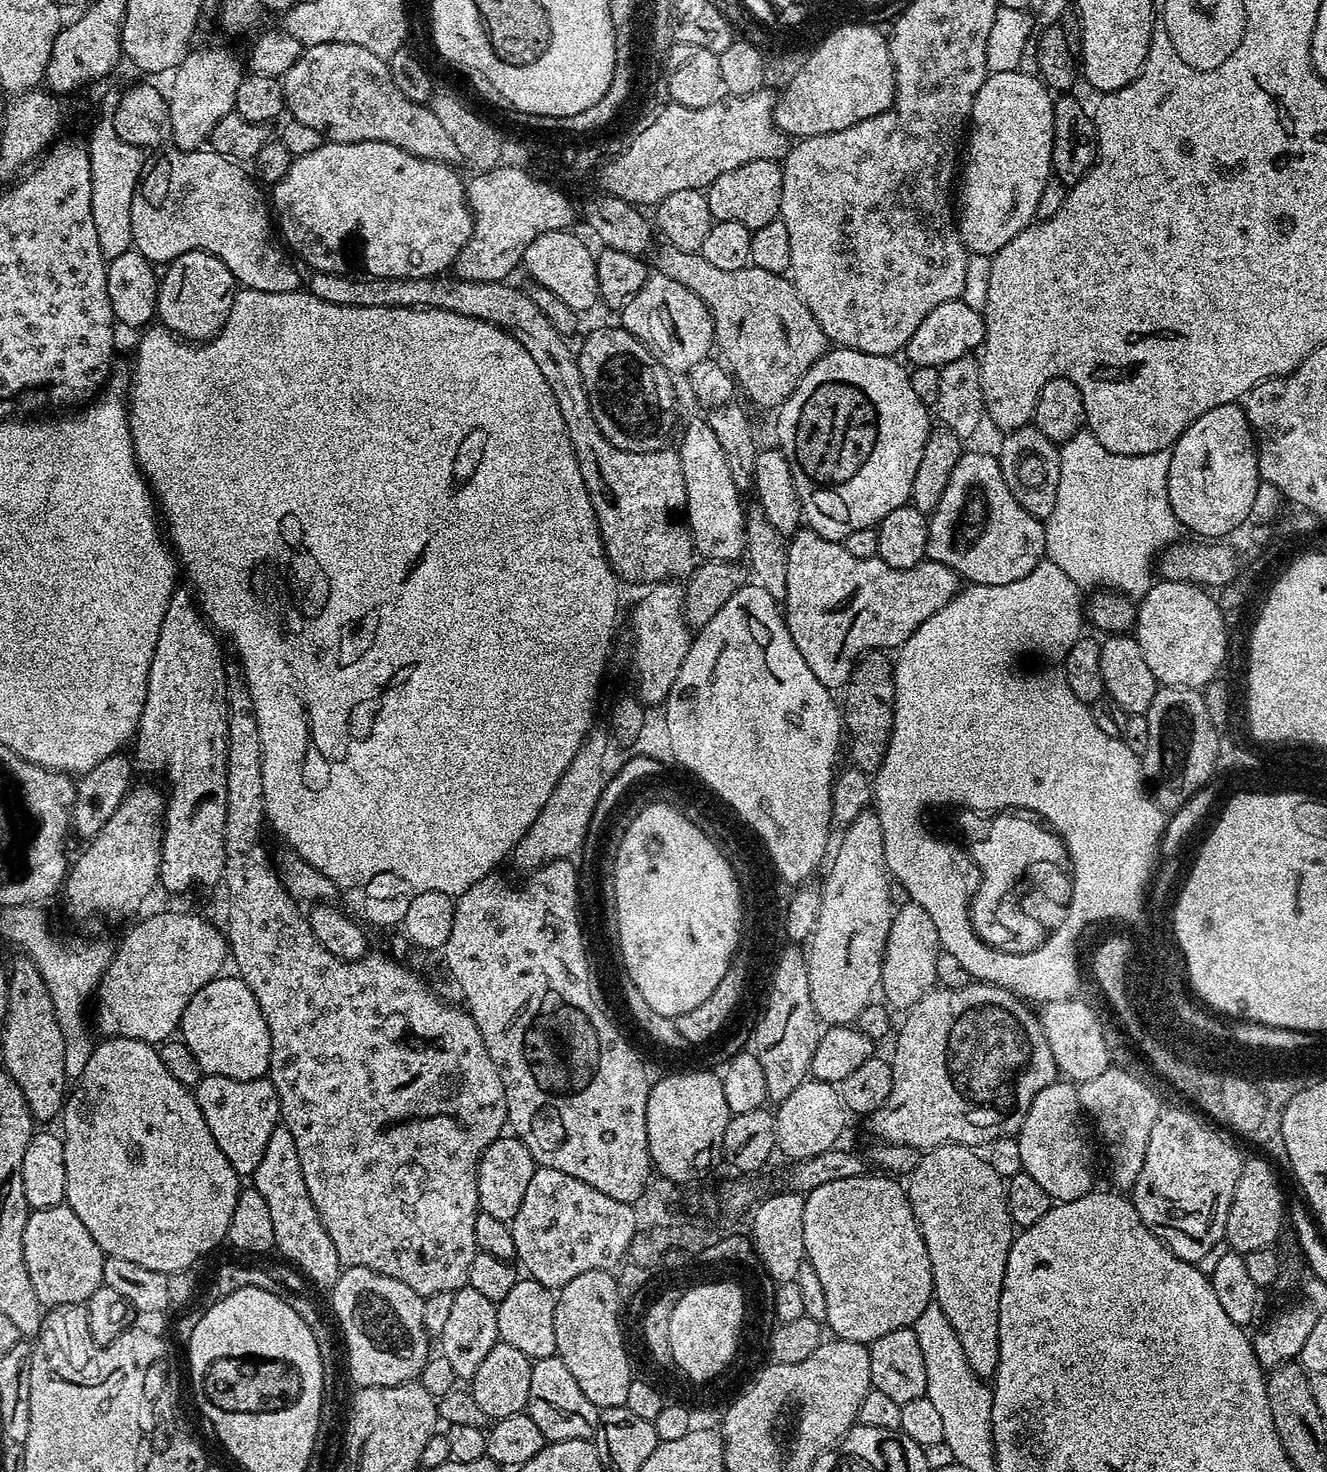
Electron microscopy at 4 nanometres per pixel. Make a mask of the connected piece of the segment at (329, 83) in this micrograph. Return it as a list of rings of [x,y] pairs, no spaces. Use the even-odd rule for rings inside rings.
[[[342,42],[307,45],[294,66],[282,77],[282,83],[287,111],[292,111],[291,119],[318,130],[318,134],[322,134],[325,141],[334,144],[386,142],[427,160],[452,162],[457,159],[454,142],[450,142],[450,134],[446,134],[442,122],[438,122],[431,107],[427,103],[416,104],[406,98],[391,77],[389,61],[362,46]]]

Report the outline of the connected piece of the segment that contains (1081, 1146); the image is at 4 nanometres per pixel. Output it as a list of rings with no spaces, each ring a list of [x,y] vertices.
[[[1060,1083],[1046,1085],[1034,1098],[1017,1139],[1023,1172],[1030,1174],[1030,1178],[1050,1194],[1053,1202],[1077,1200],[1094,1188],[1092,1148],[1084,1133],[1085,1117],[1080,1107],[1080,1093],[1071,1083]]]

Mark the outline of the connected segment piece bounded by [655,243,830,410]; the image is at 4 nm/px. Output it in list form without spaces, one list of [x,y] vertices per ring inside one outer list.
[[[665,243],[664,248],[656,254],[655,271],[666,278],[674,278],[674,282],[682,282],[686,290],[690,290],[699,298],[712,315],[712,331],[714,344],[722,355],[728,359],[727,367],[736,383],[742,389],[743,395],[760,408],[779,409],[794,394],[798,382],[806,373],[821,360],[829,351],[828,335],[818,326],[814,314],[806,306],[806,302],[798,294],[787,275],[751,266],[742,270],[722,270],[719,266],[706,262],[699,252],[678,250],[678,246]]]

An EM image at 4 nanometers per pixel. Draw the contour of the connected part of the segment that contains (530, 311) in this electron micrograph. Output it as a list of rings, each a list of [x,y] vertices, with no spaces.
[[[313,271],[312,277],[307,277],[306,290],[314,294],[314,298],[322,298],[322,302],[334,302],[334,306],[378,306],[379,308],[437,308],[454,314],[462,314],[466,318],[487,320],[495,324],[503,332],[509,332],[522,346],[526,346],[526,354],[534,358],[538,370],[542,370],[542,378],[554,390],[554,398],[558,408],[562,410],[562,420],[566,422],[566,432],[572,442],[576,461],[580,467],[582,480],[592,498],[596,517],[600,522],[600,536],[604,539],[604,548],[608,551],[608,560],[612,567],[625,581],[648,580],[647,582],[664,582],[669,578],[680,578],[691,573],[694,568],[692,556],[692,533],[688,530],[685,513],[688,511],[686,502],[686,486],[680,465],[680,457],[675,451],[661,450],[659,452],[623,452],[616,448],[602,434],[594,414],[590,410],[588,395],[584,392],[584,379],[580,373],[577,357],[568,349],[569,341],[554,326],[550,326],[550,318],[534,306],[522,287],[515,288],[512,282],[474,282],[462,280],[452,274],[438,276],[423,276],[422,278],[382,278],[381,276],[348,276],[339,272]]]

